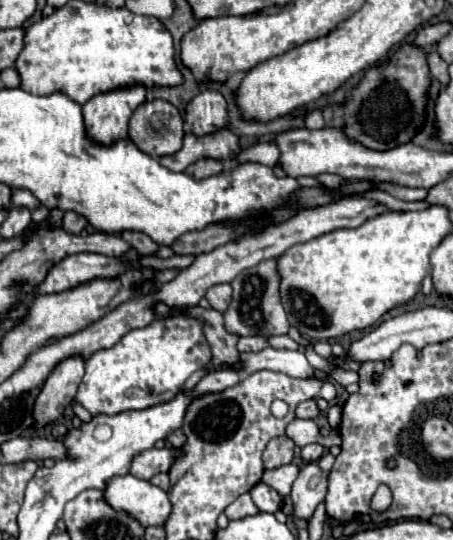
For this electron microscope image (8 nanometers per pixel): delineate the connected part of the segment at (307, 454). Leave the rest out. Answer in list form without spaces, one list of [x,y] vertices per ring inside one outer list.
[[[308,444],[302,448],[302,460],[304,462],[318,462],[324,454],[324,446],[322,444]]]

